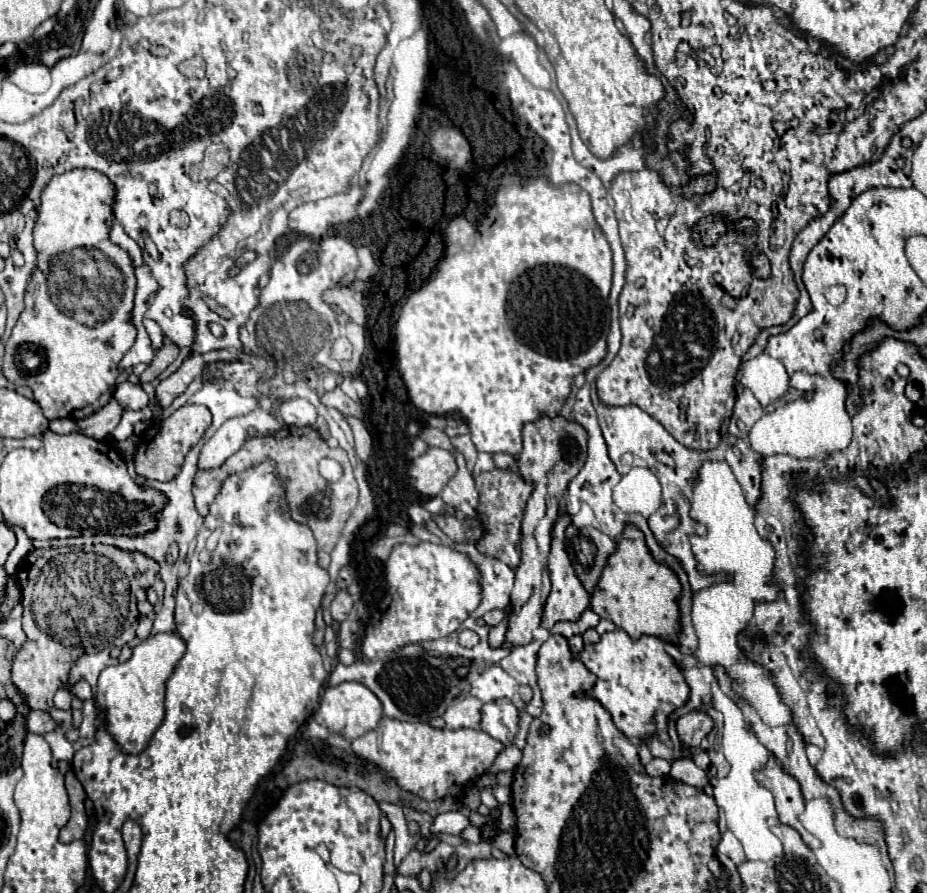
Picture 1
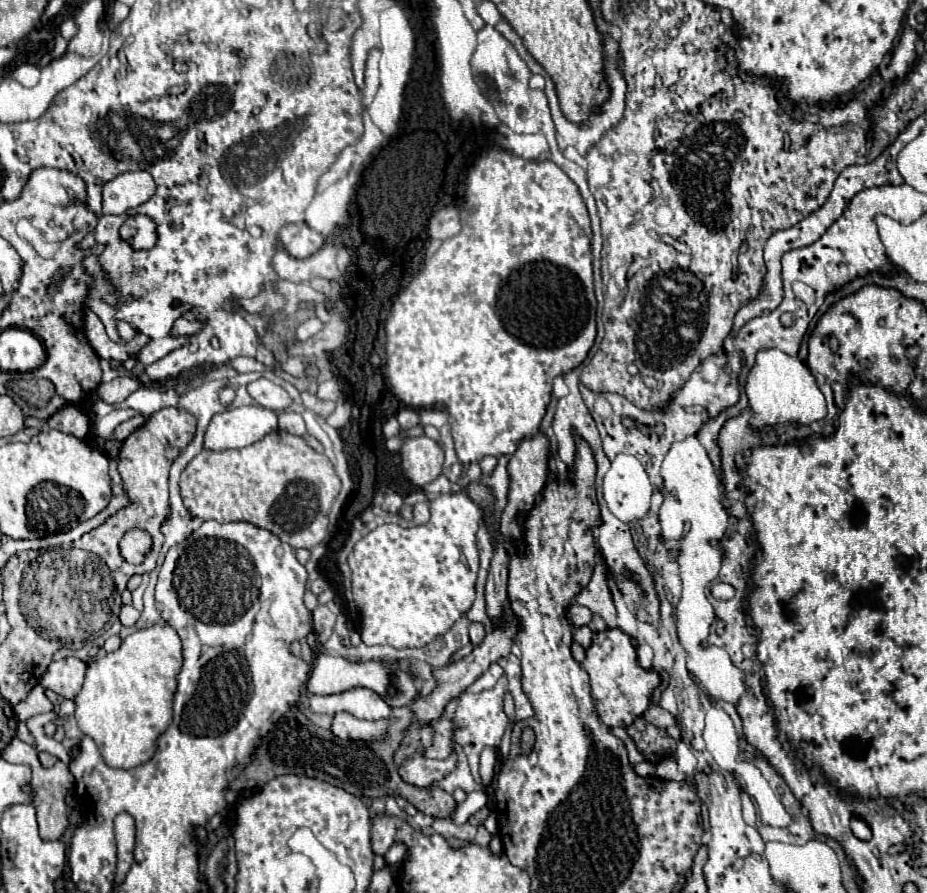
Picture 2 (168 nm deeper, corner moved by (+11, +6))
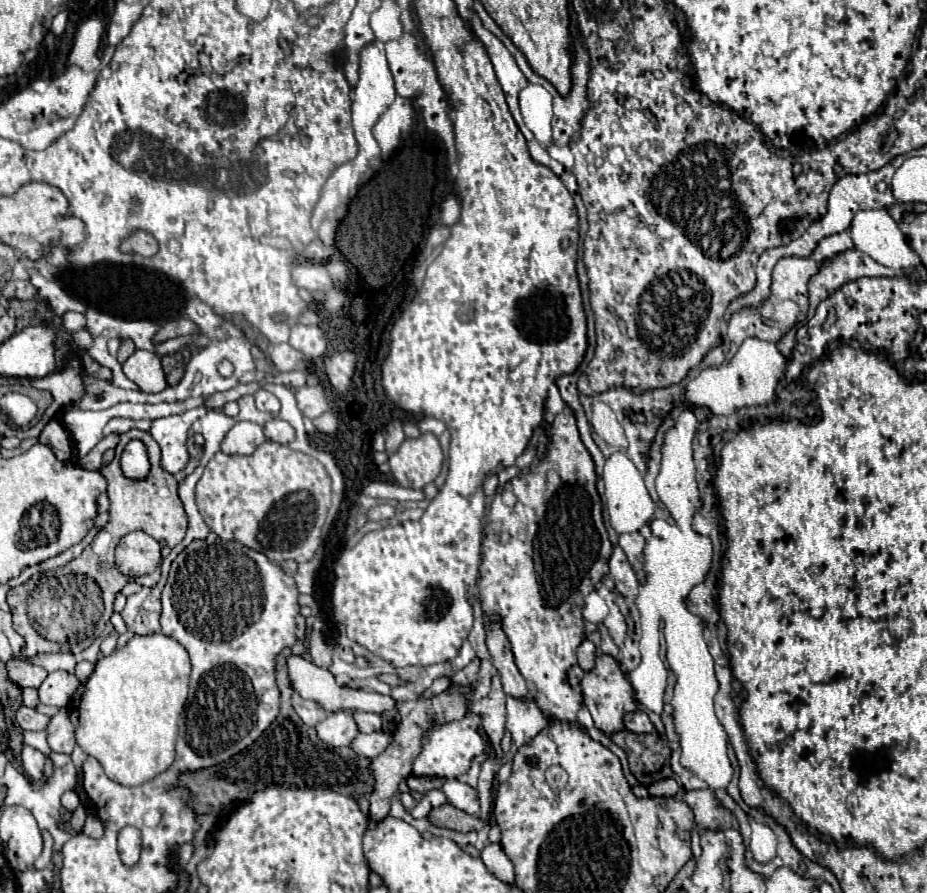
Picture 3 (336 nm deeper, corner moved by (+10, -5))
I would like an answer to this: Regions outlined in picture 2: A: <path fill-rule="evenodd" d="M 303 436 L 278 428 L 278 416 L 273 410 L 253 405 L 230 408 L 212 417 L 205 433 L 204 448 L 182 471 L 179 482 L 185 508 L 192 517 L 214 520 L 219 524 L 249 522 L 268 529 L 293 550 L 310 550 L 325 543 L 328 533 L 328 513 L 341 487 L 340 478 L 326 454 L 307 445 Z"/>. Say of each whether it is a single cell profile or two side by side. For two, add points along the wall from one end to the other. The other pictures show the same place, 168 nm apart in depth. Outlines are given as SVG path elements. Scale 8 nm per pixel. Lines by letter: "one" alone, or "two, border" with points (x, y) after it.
A: two, border (278, 428), (242, 448), (227, 448), (225, 450), (204, 448)

